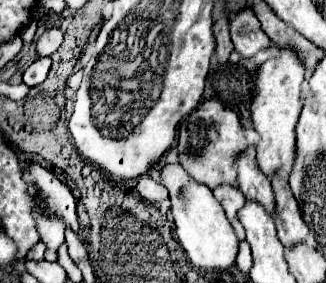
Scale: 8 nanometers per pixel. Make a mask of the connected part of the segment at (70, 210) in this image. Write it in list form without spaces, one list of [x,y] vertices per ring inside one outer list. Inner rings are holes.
[[[30,164],[28,172],[34,178],[38,190],[44,194],[44,202],[48,202],[48,210],[56,210],[56,214],[60,214],[60,218],[64,218],[72,230],[78,230],[76,200],[70,194],[70,190],[52,172],[48,172],[38,164]]]

